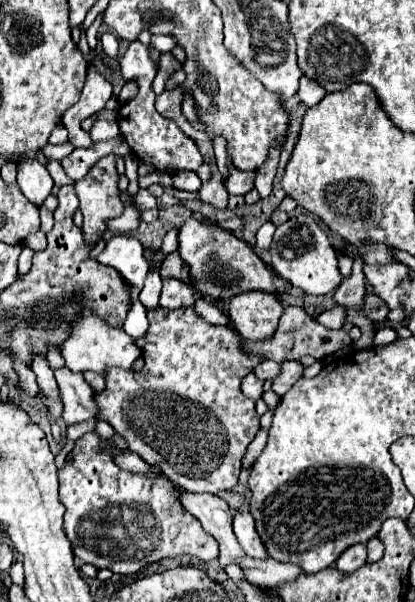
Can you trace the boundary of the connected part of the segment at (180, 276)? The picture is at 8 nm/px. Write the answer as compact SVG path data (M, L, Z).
M177 252L167 254L165 262L161 262L161 278L163 280L175 278L175 280L181 280L181 282L187 282L189 286L193 286L191 278L189 278L189 268L185 266L185 262L181 262L181 256Z

